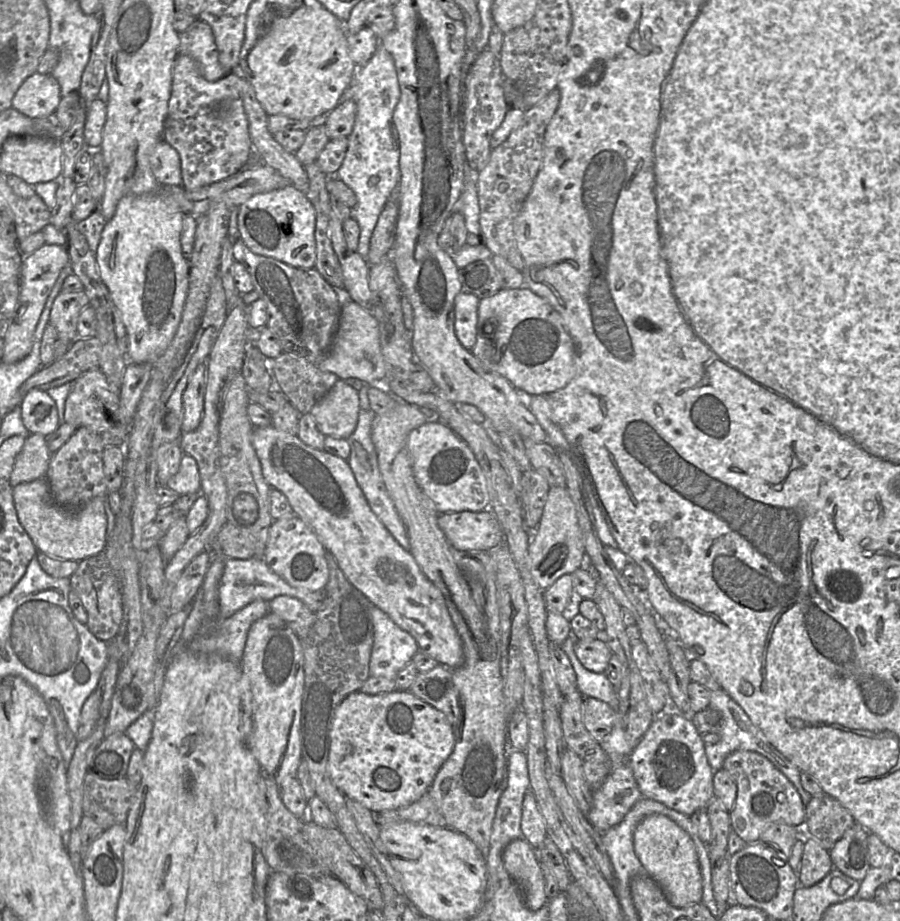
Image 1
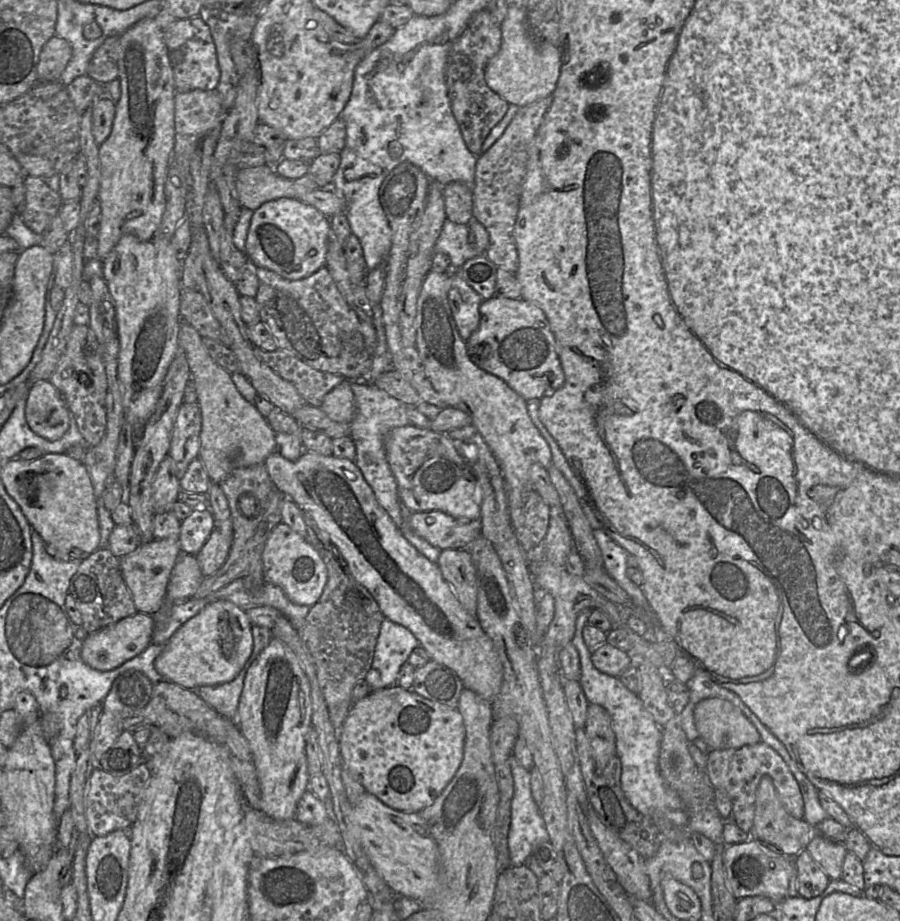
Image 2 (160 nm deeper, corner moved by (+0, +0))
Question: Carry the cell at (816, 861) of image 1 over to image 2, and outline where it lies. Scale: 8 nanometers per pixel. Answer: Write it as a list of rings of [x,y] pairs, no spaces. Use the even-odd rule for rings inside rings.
[[[807,849],[796,857],[795,867],[798,873],[798,892],[803,898],[815,898],[828,887],[831,879],[813,860]]]

